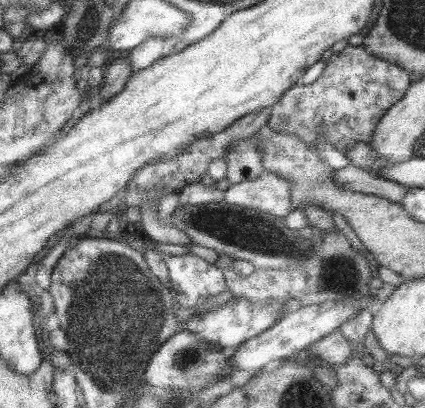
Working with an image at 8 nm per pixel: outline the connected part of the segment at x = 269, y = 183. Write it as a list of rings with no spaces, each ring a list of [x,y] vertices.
[[[263,172],[256,180],[242,181],[233,184],[225,192],[224,200],[229,205],[247,207],[247,209],[263,211],[275,217],[284,218],[295,209],[293,201],[294,183],[283,176]]]

